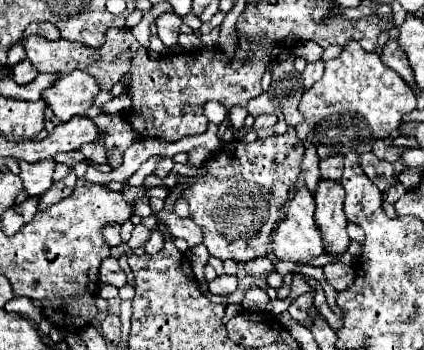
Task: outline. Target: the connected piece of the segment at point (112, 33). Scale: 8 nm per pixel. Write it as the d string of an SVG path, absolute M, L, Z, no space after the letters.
M127 27L123 29L109 29L107 41L99 49L91 49L83 43L71 43L65 39L49 41L39 35L31 35L23 39L23 49L27 53L27 59L37 67L39 73L73 73L75 69L91 73L101 89L111 89L131 67L131 57L139 49L137 39L131 35Z

